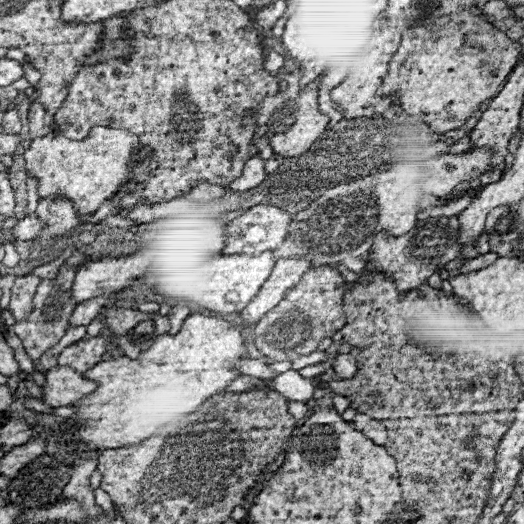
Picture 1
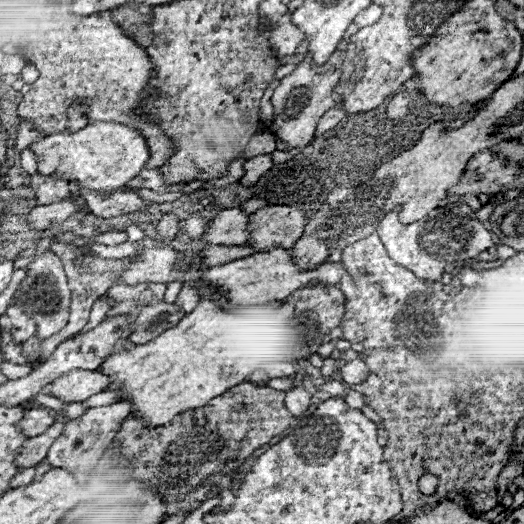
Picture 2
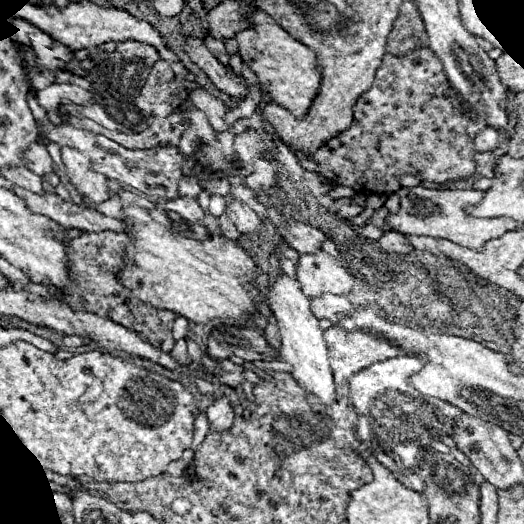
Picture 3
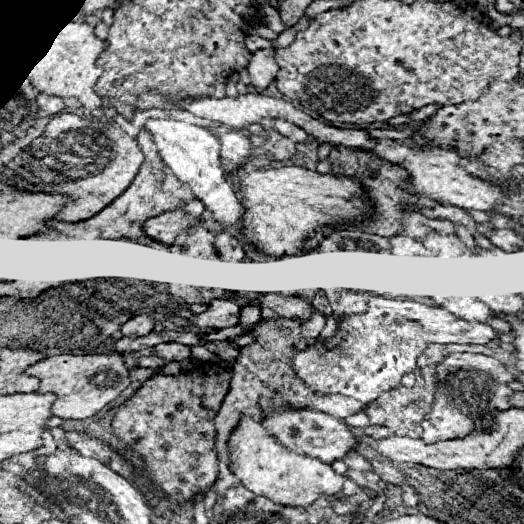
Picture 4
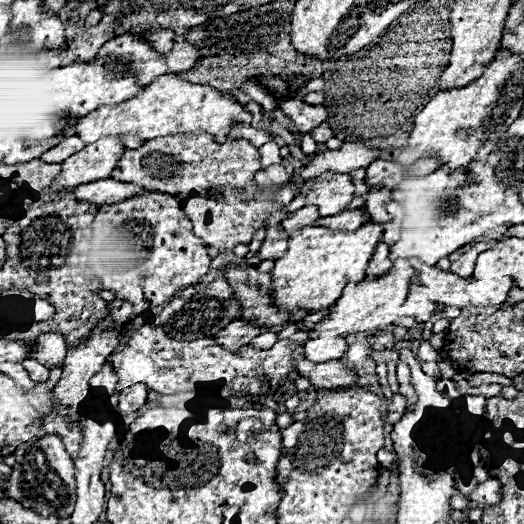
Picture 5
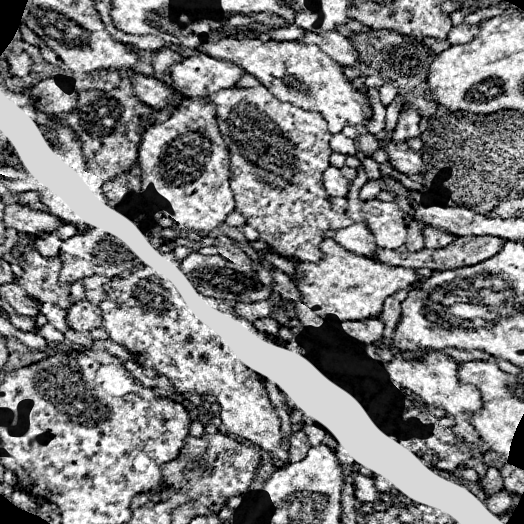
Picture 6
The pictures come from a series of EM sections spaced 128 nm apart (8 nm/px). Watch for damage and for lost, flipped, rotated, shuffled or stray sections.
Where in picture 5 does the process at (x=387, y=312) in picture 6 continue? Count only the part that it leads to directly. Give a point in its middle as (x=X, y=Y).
(x=386, y=211)

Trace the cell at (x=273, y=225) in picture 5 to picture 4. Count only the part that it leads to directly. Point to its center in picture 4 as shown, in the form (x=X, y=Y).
(x=326, y=436)

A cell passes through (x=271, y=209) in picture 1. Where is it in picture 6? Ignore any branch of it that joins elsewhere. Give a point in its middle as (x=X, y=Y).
(x=384, y=220)

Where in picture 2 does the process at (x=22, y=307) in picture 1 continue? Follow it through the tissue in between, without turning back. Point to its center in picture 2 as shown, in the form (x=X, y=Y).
(x=24, y=327)

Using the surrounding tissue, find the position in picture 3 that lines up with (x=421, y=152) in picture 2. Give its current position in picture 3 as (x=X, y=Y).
(x=446, y=351)

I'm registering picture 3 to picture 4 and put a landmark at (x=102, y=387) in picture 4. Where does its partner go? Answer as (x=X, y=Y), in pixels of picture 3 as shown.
(x=440, y=201)

